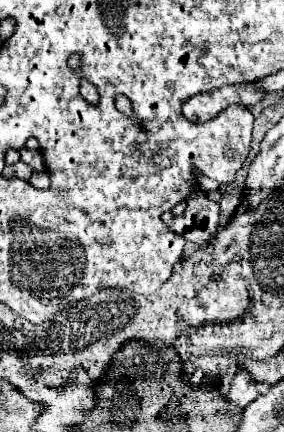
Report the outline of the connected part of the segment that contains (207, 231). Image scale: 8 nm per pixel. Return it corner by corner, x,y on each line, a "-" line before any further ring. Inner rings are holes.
198,191
186,199
186,205
188,205
186,211
174,217
174,221
167,224
167,227
196,245
208,243
220,227
218,225
218,215
220,215
218,203
210,201
204,191

